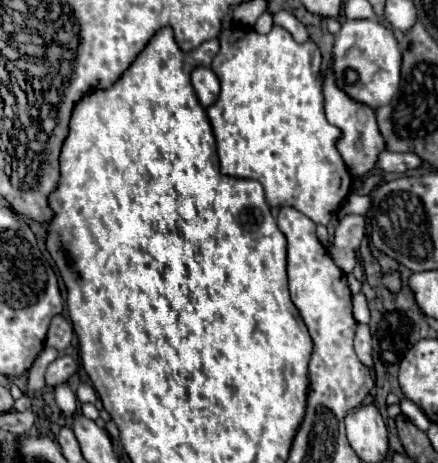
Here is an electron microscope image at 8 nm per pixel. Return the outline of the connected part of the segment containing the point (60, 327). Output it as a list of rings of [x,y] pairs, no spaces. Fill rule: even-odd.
[[[54,316],[48,336],[46,336],[46,346],[64,350],[72,342],[72,336],[74,336],[74,330],[72,330],[70,322],[64,316]]]

